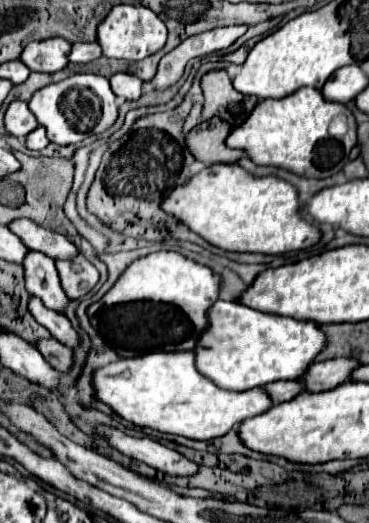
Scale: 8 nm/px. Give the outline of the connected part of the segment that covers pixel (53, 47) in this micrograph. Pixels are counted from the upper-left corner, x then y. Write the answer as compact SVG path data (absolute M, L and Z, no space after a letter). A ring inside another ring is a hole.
M46 39L46 41L32 41L22 51L20 61L26 63L32 71L40 73L56 73L68 67L72 43L66 39Z

